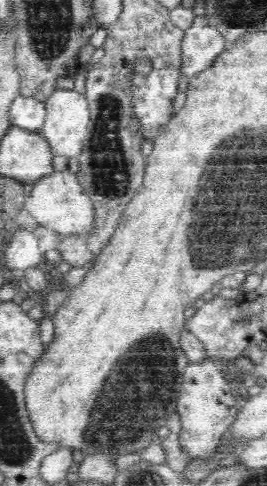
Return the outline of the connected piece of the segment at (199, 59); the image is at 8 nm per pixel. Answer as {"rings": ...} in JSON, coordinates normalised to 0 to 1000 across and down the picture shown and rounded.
{"rings":[[[730,33],[685,74],[678,95],[685,103],[685,142],[670,146],[678,150],[689,148],[704,163],[730,156],[775,138],[787,138],[805,117],[835,109],[850,93],[850,82],[828,64],[764,41],[760,35]]]}

